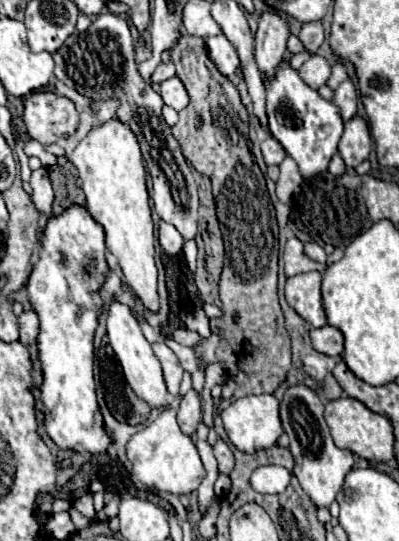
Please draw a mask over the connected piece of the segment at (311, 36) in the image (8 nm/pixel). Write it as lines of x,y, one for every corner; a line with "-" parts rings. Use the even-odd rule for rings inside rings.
307,22
299,32
299,40
303,42
305,50
309,50
311,54
317,52
317,48
323,44
323,38
325,38
325,32
321,22

